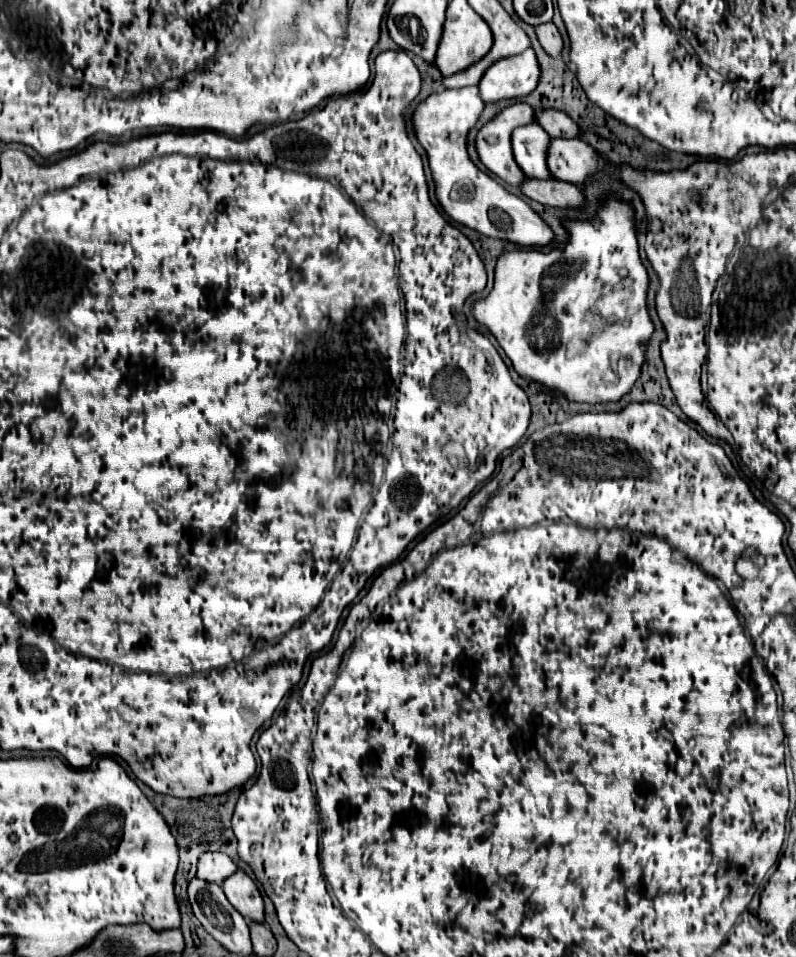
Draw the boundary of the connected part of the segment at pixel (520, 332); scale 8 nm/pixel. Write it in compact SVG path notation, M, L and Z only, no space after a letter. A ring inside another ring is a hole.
M609 197L593 221L563 219L563 225L571 235L571 243L565 247L565 251L515 251L501 255L495 267L495 287L489 297L473 305L473 315L497 337L499 345L513 361L515 371L521 377L529 381L539 381L551 389L559 389L567 395L569 401L619 401L627 391L631 391L633 383L639 379L645 359L645 345L653 333L653 323L645 307L649 281L645 267L639 259L633 211L623 201ZM621 269L627 269L625 277L619 275ZM601 301L625 301L625 321L613 319L607 321L607 325L603 325L601 329L593 329L589 321L601 315Z

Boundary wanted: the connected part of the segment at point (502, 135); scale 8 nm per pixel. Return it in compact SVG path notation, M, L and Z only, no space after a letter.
M515 103L515 105L509 105L507 109L503 109L493 121L483 125L483 129L477 135L477 153L479 153L479 159L483 161L483 165L495 177L499 177L501 181L505 181L509 185L515 185L515 187L519 187L527 177L521 171L521 167L517 167L517 161L513 159L511 133L513 133L513 129L523 127L523 125L531 125L531 123L537 123L537 111L527 103Z

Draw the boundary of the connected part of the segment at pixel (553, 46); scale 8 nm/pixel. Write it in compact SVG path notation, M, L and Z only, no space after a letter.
M545 23L545 25L537 25L535 27L537 37L543 45L543 49L551 55L551 57L559 57L561 55L561 33L555 27L555 23Z

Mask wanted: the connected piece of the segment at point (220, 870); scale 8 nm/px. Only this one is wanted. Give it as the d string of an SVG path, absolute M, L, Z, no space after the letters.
M203 853L199 859L197 877L207 883L221 885L235 871L237 871L237 865L225 853Z

